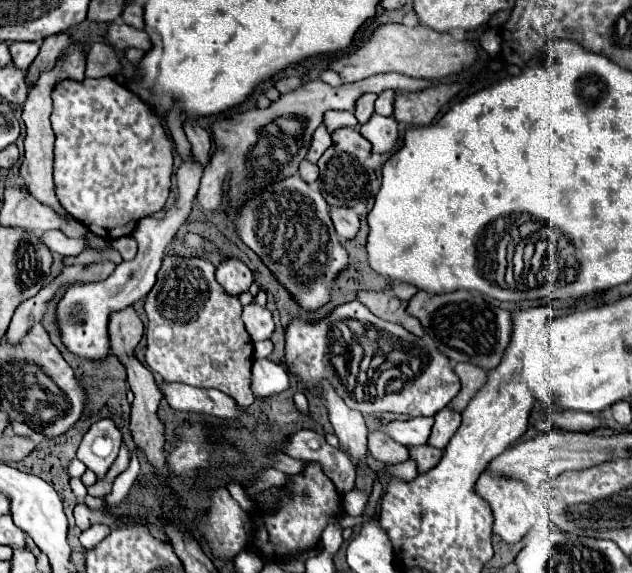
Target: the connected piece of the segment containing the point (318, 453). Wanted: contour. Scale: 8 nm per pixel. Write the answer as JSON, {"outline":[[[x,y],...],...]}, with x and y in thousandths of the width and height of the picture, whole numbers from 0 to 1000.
{"outline":[[[487,749],[472,752],[453,773],[453,791],[465,801],[506,808],[513,815],[513,825],[525,836],[525,843],[538,857],[538,864],[560,853],[563,812],[557,812],[554,798],[541,784],[519,777],[513,759],[503,759],[500,752]]]}

